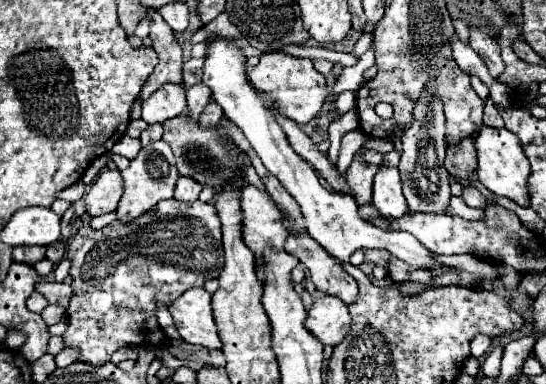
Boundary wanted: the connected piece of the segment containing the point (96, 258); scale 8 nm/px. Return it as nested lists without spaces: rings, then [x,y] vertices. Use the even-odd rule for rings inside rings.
[[[166,199],[138,219],[138,223],[110,223],[104,229],[80,227],[74,239],[68,243],[68,257],[72,261],[70,275],[74,277],[72,289],[74,299],[66,311],[68,329],[64,331],[64,343],[80,349],[80,361],[90,365],[102,365],[110,361],[112,353],[126,345],[162,345],[164,331],[158,325],[156,311],[158,303],[170,305],[184,291],[192,287],[202,287],[208,279],[218,277],[224,267],[224,251],[222,251],[222,235],[220,235],[220,219],[212,203],[182,203],[176,199]],[[98,321],[106,325],[100,329]]]

